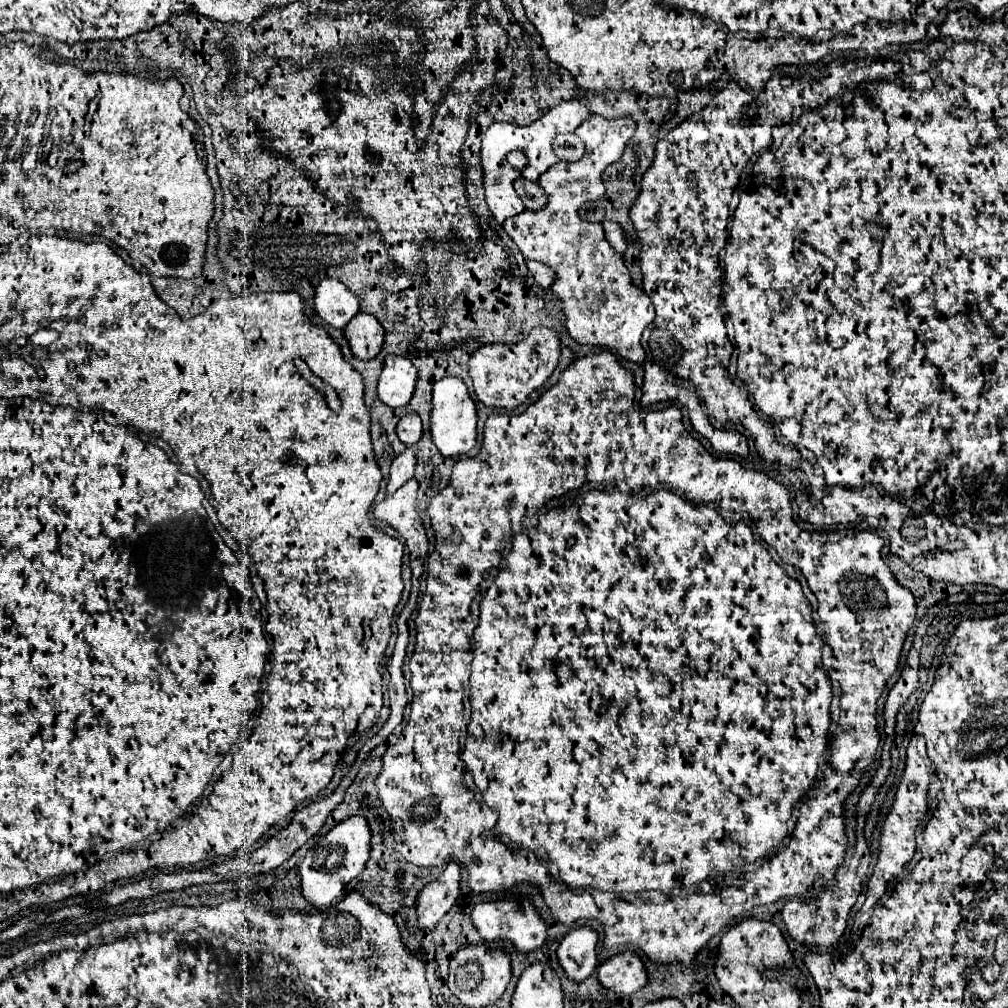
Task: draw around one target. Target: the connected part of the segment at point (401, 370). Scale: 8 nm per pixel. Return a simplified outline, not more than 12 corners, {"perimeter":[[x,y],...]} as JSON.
{"perimeter":[[388,355],[378,397],[406,407],[418,369],[406,357]]}

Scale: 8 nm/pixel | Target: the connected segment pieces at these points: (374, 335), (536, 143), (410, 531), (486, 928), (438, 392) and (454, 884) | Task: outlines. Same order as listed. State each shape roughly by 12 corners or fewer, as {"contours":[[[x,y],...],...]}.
{"contours":[[[358,313],[344,329],[354,357],[370,361],[384,327]],[[562,101],[526,127],[494,123],[482,163],[502,149],[530,157],[522,177],[536,183],[558,161],[558,133],[588,117],[584,101]],[[410,479],[376,505],[374,517],[406,539],[412,557],[428,555]],[[526,899],[482,901],[472,921],[486,941],[518,951],[546,941],[546,923]],[[458,377],[434,383],[432,439],[444,457],[476,445],[476,403]],[[460,867],[418,895],[418,921],[432,929],[460,897]]]}

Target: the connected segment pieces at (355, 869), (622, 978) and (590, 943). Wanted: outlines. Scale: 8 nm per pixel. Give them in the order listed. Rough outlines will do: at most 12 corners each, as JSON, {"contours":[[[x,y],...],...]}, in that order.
{"contours":[[[348,817],[300,865],[304,899],[330,907],[370,859],[370,827]],[[624,951],[600,965],[598,979],[632,995],[648,983],[642,959]],[[572,929],[558,945],[558,961],[574,981],[596,965],[598,933]]]}

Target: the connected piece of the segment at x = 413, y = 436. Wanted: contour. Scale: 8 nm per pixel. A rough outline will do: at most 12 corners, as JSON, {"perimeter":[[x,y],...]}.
{"perimeter":[[406,413],[398,423],[398,437],[414,445],[422,437],[422,421]]}

